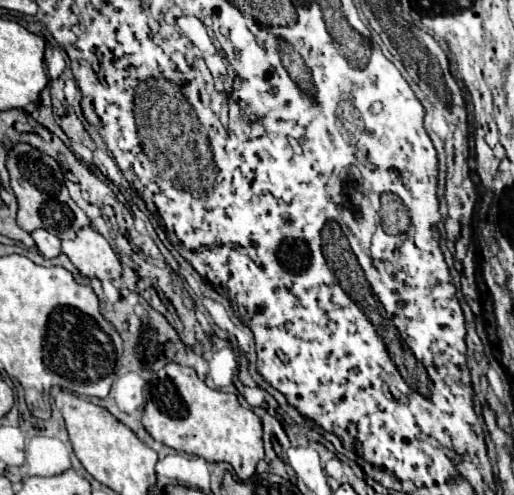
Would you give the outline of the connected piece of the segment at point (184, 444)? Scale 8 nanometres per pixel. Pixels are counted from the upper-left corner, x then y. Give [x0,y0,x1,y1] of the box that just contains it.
[142,363,264,479]

